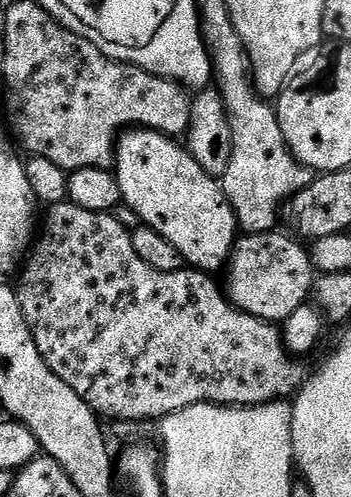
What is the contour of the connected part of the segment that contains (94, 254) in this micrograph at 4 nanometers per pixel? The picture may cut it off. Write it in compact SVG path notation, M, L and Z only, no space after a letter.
M69 201L55 203L49 208L46 220L41 220L40 234L32 244L32 250L21 268L22 280L16 283L20 309L30 326L32 337L36 341L36 349L40 349L40 357L84 401L95 415L106 419L131 419L138 423L141 419L161 421L165 415L176 413L180 409L188 409L192 405L213 403L216 407L263 407L266 403L277 403L289 400L297 395L298 390L308 378L308 371L301 367L286 350L281 330L275 324L265 323L262 319L252 317L235 307L224 294L223 288L213 283L211 276L197 269L183 269L172 273L160 273L152 269L152 265L144 265L140 257L136 257L136 249L132 249L132 237L125 227L110 213L99 213L80 209Z

